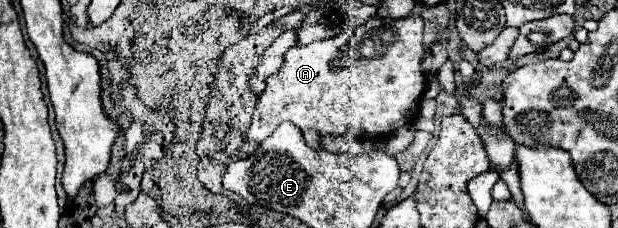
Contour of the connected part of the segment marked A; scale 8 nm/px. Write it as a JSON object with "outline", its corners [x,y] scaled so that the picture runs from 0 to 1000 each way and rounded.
{"outline":[[[605,70],[605,79],[599,79],[589,114],[579,114],[579,123],[563,132],[563,140],[557,132],[557,140],[550,140],[550,149],[540,158],[540,167],[515,175],[515,184],[505,184],[505,193],[498,193],[498,202],[476,202],[476,211],[469,211],[469,219],[463,228],[463,246],[460,246],[460,298],[456,298],[450,325],[443,325],[443,333],[434,342],[430,395],[427,395],[427,404],[421,412],[421,430],[417,430],[417,456],[414,456],[414,482],[411,482],[411,509],[408,509],[408,553],[405,553],[405,570],[401,570],[401,605],[405,605],[408,623],[421,632],[421,623],[430,614],[434,596],[440,596],[440,579],[443,579],[443,570],[450,561],[450,544],[456,544],[460,526],[479,544],[489,579],[495,579],[495,570],[511,570],[518,596],[557,596],[568,588],[589,596],[589,605],[602,605],[602,614],[621,614],[621,605],[628,605],[634,579],[641,579],[644,561],[650,561],[650,553],[657,553],[657,544],[663,535],[660,491],[670,491],[670,526],[673,526],[676,465],[680,465],[680,430],[683,430],[683,412],[686,412],[686,395],[689,395],[689,360],[693,360],[693,351],[689,351],[689,316],[686,316],[686,298],[683,298],[683,263],[686,263],[686,246],[689,246],[689,202],[686,202],[686,184],[683,184],[683,132],[686,132],[686,79],[680,79],[680,70],[660,70],[660,79],[650,79],[650,88],[631,88],[631,79],[618,88],[618,79]]]}

